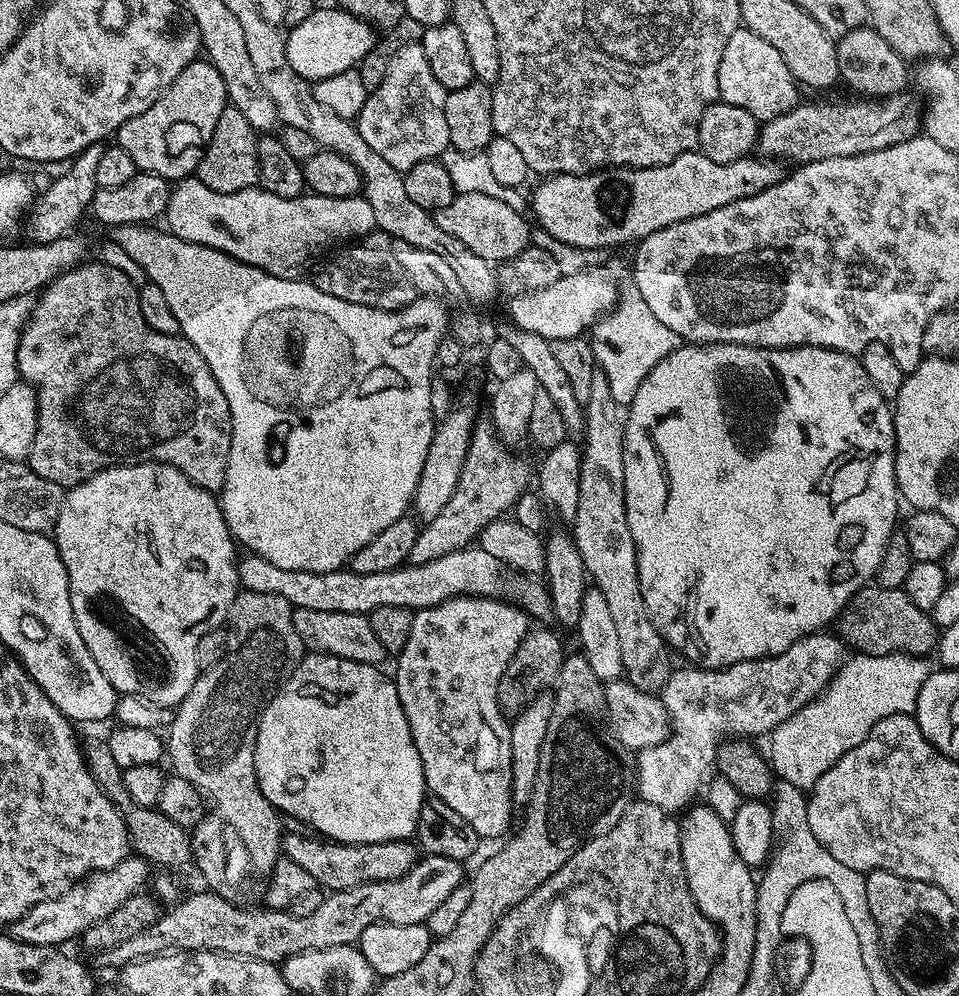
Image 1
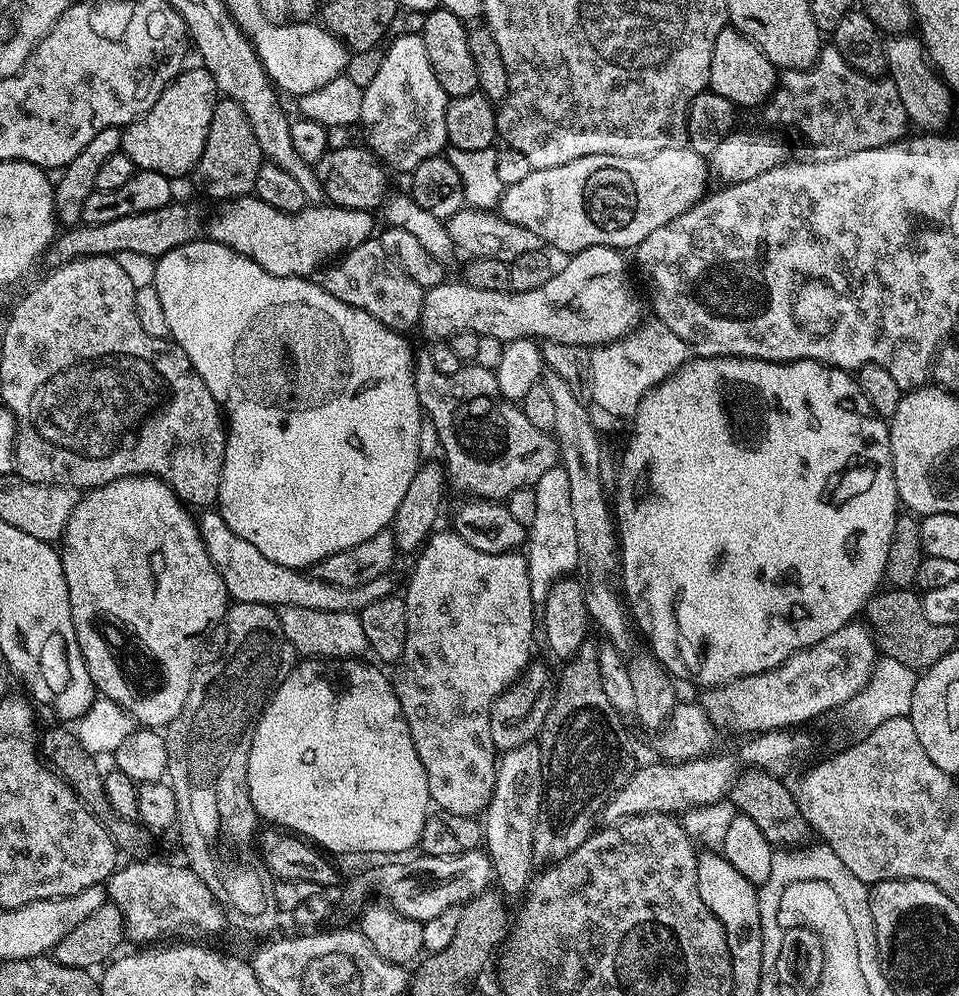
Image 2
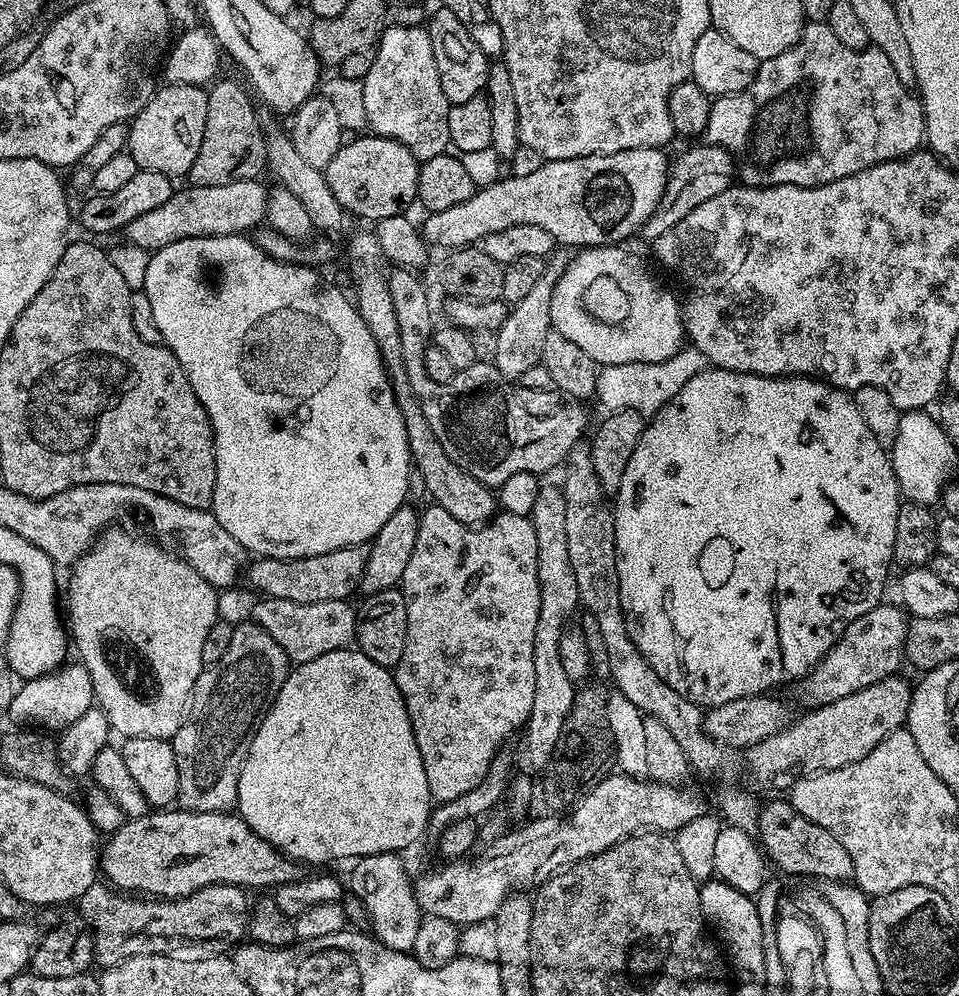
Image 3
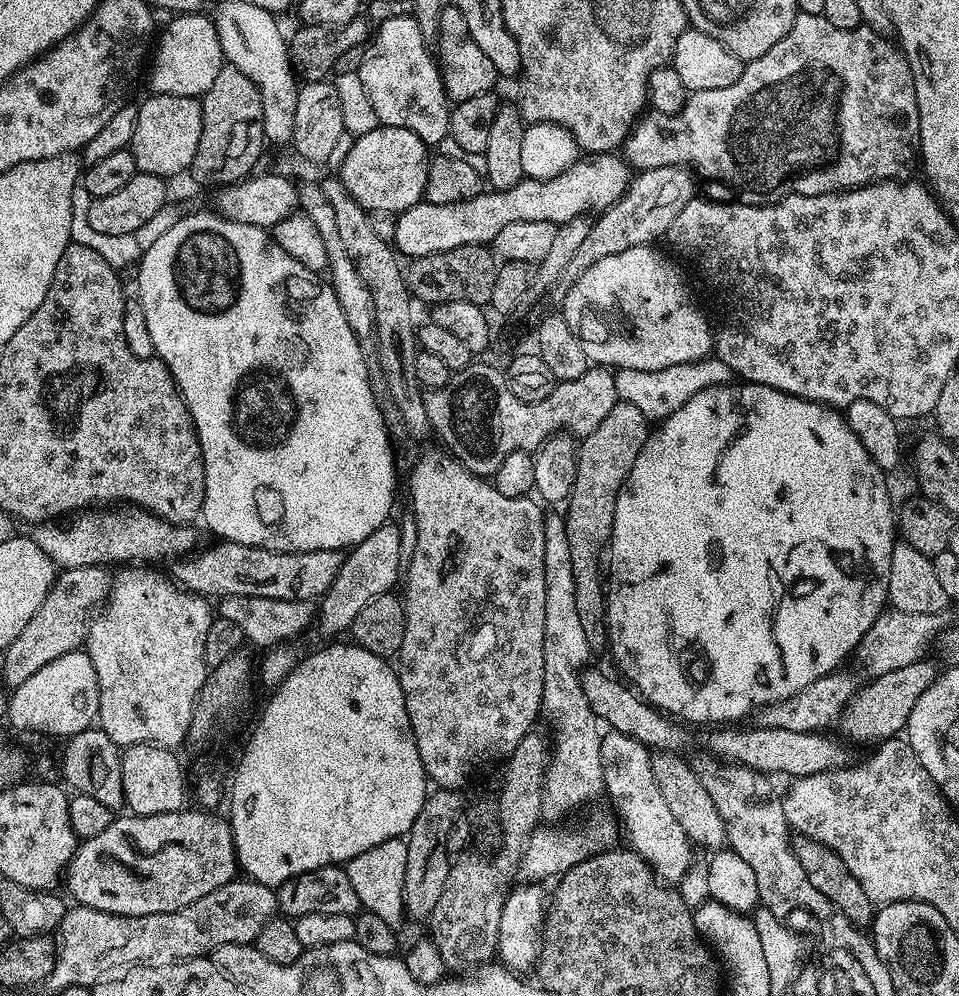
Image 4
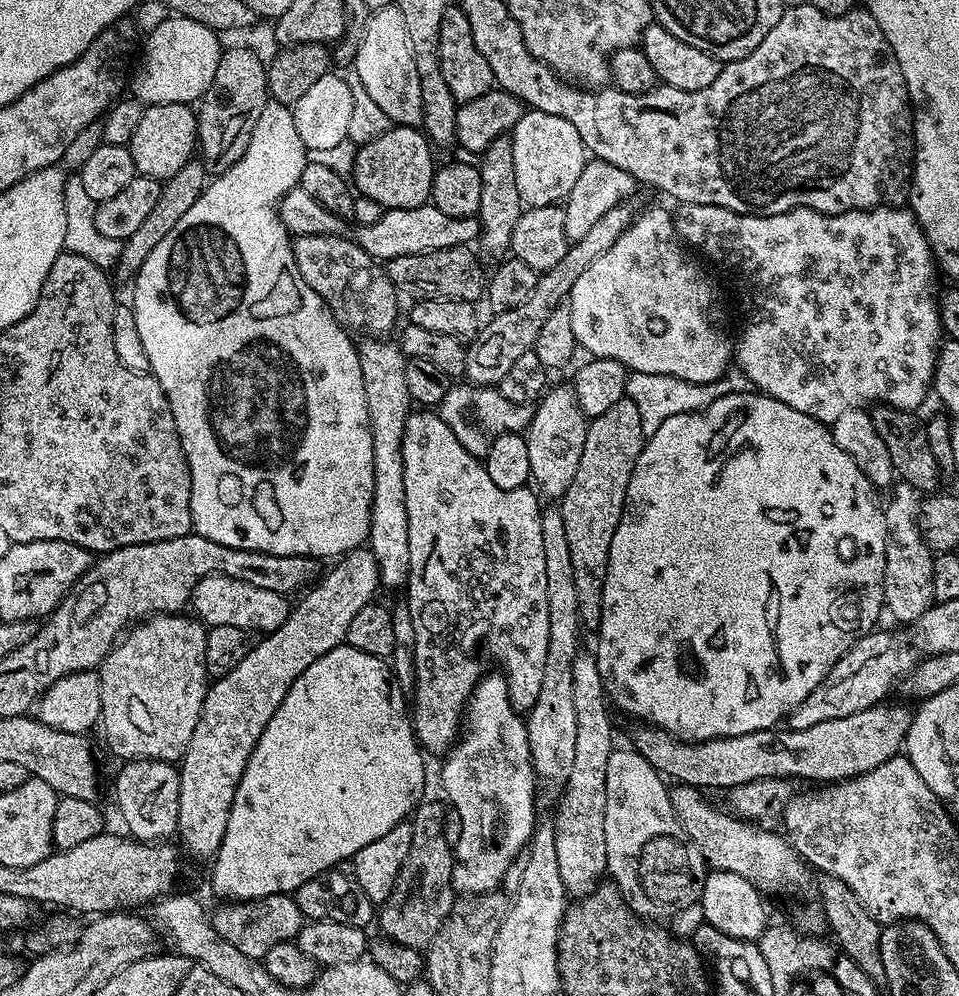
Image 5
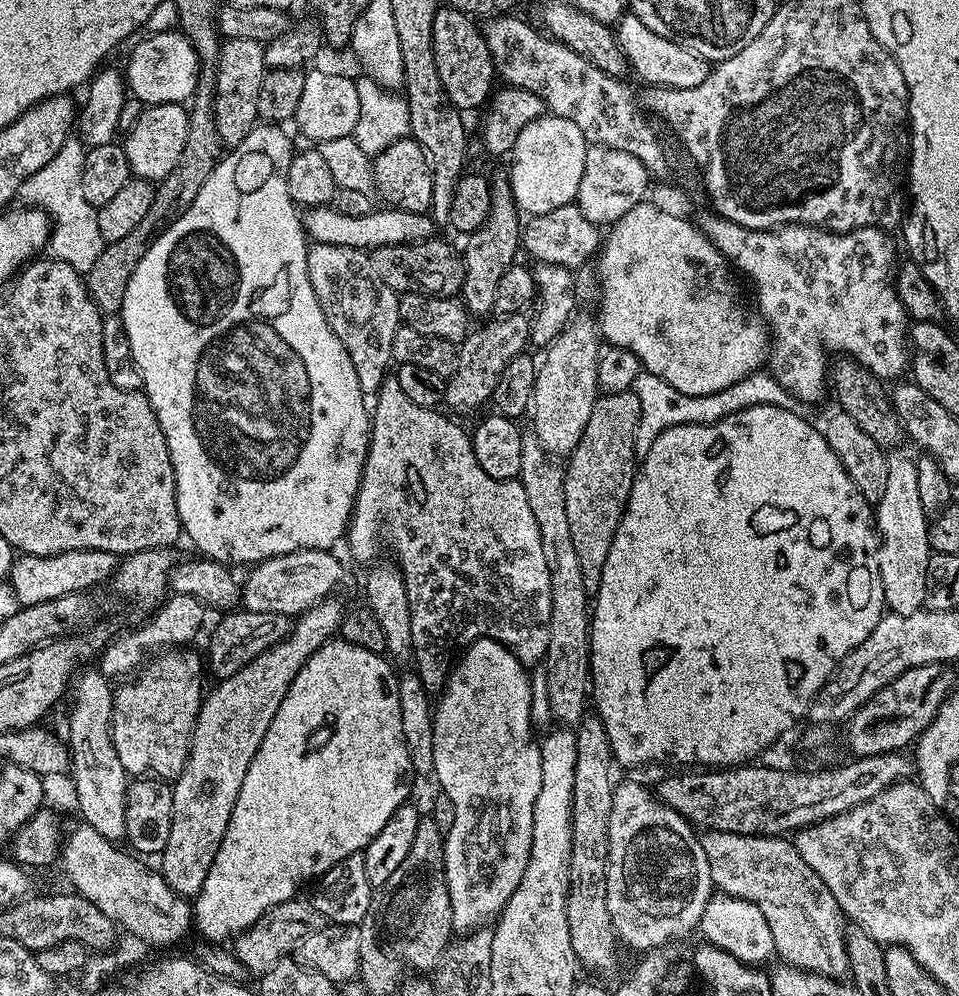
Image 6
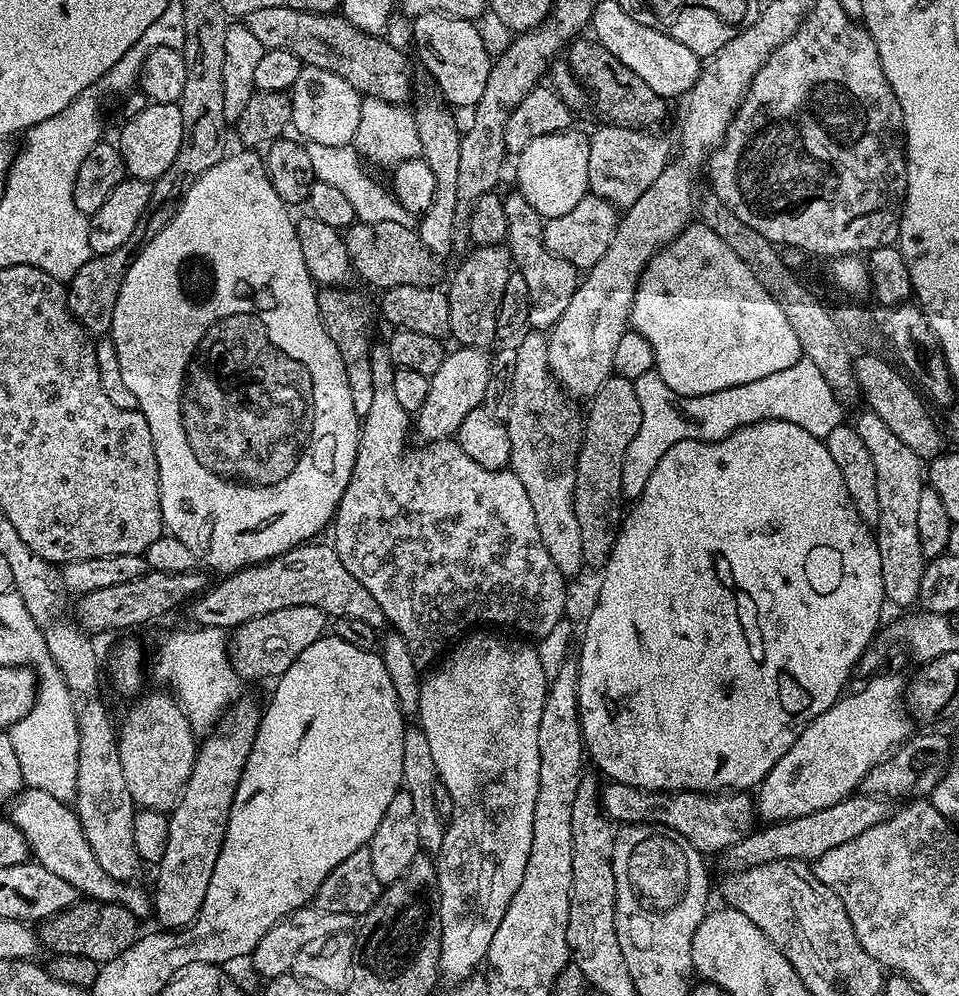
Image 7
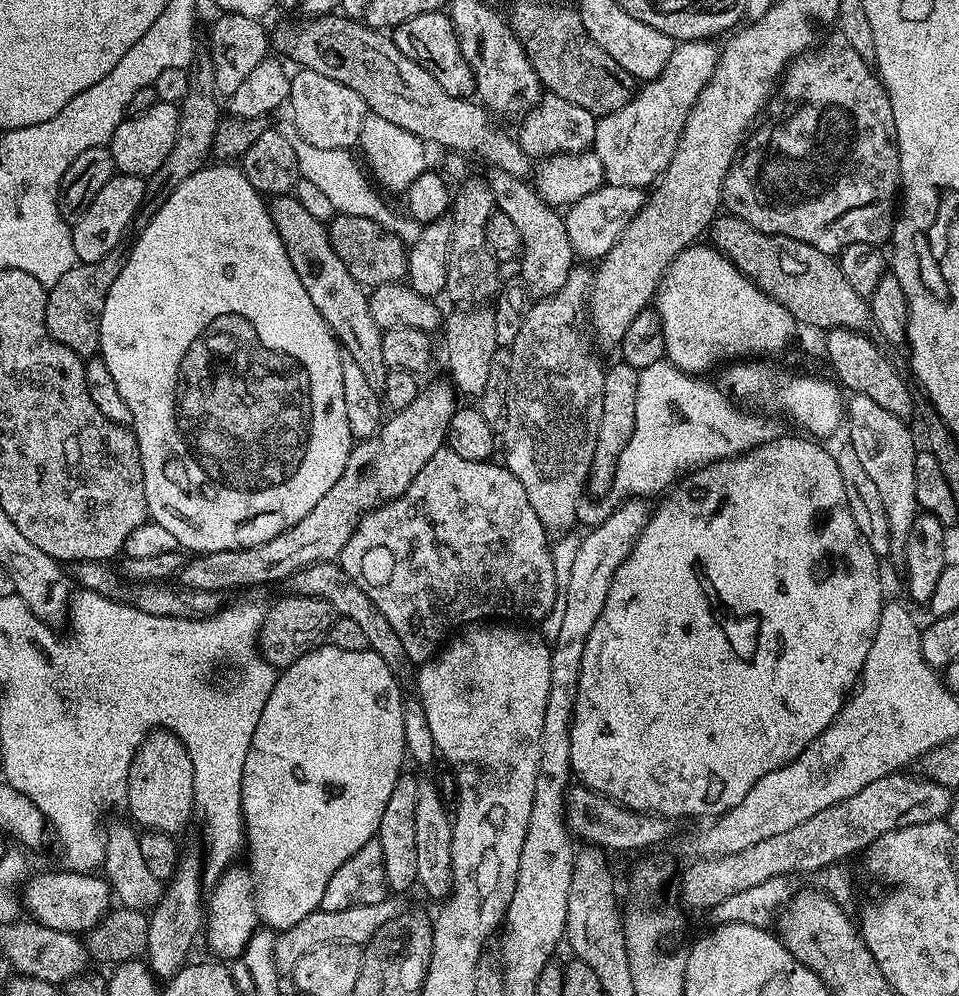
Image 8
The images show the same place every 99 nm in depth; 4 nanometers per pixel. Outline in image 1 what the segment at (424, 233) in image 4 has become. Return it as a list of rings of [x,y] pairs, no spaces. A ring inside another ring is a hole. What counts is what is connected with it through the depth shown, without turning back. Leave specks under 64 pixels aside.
[[[693,150],[674,158],[674,162],[666,162],[662,166],[649,168],[602,168],[594,172],[586,172],[578,176],[550,176],[541,179],[540,185],[530,196],[530,208],[536,215],[541,229],[549,232],[555,240],[561,240],[569,249],[576,248],[616,248],[619,244],[631,245],[633,242],[645,240],[654,230],[662,230],[674,222],[682,222],[686,218],[698,218],[702,214],[710,214],[710,210],[718,210],[718,206],[730,206],[730,202],[738,202],[742,198],[750,198],[768,190],[778,182],[782,182],[786,168],[781,161],[763,154],[743,156],[729,164],[710,162],[698,150]]]

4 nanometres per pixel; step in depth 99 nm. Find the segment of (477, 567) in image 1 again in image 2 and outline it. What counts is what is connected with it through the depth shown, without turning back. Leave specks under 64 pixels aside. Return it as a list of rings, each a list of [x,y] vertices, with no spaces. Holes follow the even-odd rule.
[[[201,511],[198,523],[200,537],[206,546],[206,554],[210,554],[210,560],[214,562],[229,597],[235,603],[270,604],[277,609],[302,606],[302,610],[334,610],[358,614],[366,606],[370,606],[370,602],[378,602],[378,598],[393,595],[391,575],[379,576],[374,578],[374,582],[366,582],[366,586],[351,588],[322,582],[314,574],[304,570],[278,566],[278,562],[270,562],[270,558],[266,558],[266,554],[261,554],[251,542],[246,542],[246,538],[238,538],[238,534],[234,534],[234,530],[226,526],[219,511]]]

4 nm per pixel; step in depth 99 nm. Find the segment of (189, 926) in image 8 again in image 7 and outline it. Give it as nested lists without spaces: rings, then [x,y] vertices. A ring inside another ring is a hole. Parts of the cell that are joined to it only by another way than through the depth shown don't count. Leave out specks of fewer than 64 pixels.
[[[241,698],[225,712],[215,729],[199,741],[190,778],[168,816],[166,854],[162,854],[155,869],[156,893],[153,891],[150,899],[161,929],[187,928],[196,921],[198,910],[202,910],[202,898],[206,898],[206,886],[210,886],[210,874],[214,874],[214,862],[218,862],[222,850],[234,790],[238,790],[246,758],[250,758],[258,734],[261,711],[259,703]]]

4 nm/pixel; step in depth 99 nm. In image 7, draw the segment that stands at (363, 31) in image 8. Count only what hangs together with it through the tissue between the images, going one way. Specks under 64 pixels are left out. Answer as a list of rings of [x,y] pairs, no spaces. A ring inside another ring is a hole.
[[[269,6],[267,10],[254,10],[254,14],[243,17],[242,22],[254,33],[254,38],[262,42],[265,50],[269,48],[290,50],[300,59],[301,65],[330,70],[330,74],[338,74],[338,78],[346,78],[346,82],[350,82],[350,86],[354,86],[354,90],[359,92],[361,97],[373,96],[382,98],[386,102],[404,104],[407,96],[409,95],[409,99],[413,95],[412,72],[408,69],[407,58],[394,45],[387,44],[383,35],[371,36],[358,30],[358,26],[351,24],[342,14],[331,12],[310,14],[287,6]]]

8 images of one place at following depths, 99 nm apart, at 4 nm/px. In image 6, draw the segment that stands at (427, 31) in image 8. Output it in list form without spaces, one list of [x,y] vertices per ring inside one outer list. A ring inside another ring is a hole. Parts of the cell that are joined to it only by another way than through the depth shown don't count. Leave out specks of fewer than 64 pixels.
[[[441,6],[434,14],[434,62],[446,86],[446,94],[455,108],[483,109],[493,95],[492,80],[496,68],[492,64],[492,55],[484,41],[481,25],[466,12],[459,12],[451,6]]]

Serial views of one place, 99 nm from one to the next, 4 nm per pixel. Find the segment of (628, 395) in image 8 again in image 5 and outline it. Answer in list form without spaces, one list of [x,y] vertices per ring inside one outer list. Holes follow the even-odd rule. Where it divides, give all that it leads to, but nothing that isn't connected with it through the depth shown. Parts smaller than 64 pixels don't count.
[[[625,398],[614,402],[614,406],[610,406],[610,410],[606,410],[606,414],[591,417],[586,430],[586,446],[582,446],[582,458],[578,462],[577,472],[574,473],[574,482],[570,482],[570,486],[558,500],[558,507],[562,514],[562,523],[566,525],[566,542],[570,546],[570,562],[574,566],[574,590],[578,594],[578,614],[580,615],[580,623],[585,629],[592,628],[592,630],[596,630],[600,626],[600,619],[602,618],[602,590],[606,582],[606,566],[610,558],[610,538],[614,538],[614,530],[618,530],[618,522],[622,518],[622,510],[626,502],[626,490],[630,486],[630,474],[634,474],[634,462],[638,462],[638,454],[642,454],[645,439],[646,437],[642,430],[642,414],[638,414],[638,406],[634,406],[632,400]]]

